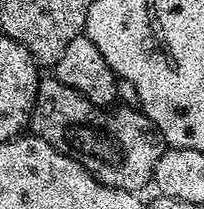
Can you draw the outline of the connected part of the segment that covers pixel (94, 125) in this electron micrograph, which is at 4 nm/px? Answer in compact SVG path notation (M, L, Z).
M43 76L39 79L35 103L31 109L29 130L34 137L53 144L57 152L77 159L101 184L132 192L142 191L142 186L151 182L153 168L157 160L161 160L165 149L159 129L143 115L142 110L125 105L120 105L118 108L95 106L89 100L85 100L85 96L61 84L61 80L57 80L54 76Z

